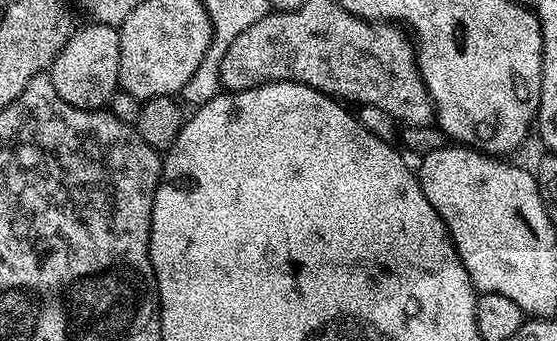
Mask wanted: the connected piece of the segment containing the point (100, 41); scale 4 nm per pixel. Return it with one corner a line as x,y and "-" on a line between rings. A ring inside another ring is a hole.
97,22
90,27
78,26
73,36
53,59
53,66
47,74
55,85
55,93
79,109
95,111
104,108
110,97
119,89
119,37
118,28

